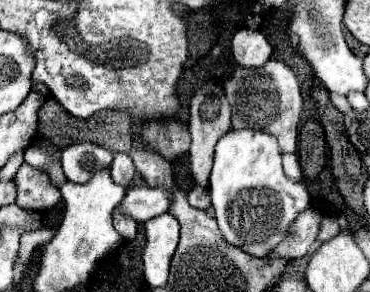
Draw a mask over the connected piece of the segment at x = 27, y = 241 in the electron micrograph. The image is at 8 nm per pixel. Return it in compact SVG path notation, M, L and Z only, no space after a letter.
M40 228L36 232L26 232L22 238L20 238L20 252L18 252L18 258L22 260L22 264L28 264L32 252L42 246L44 242L50 242L54 238L54 230L50 228Z

